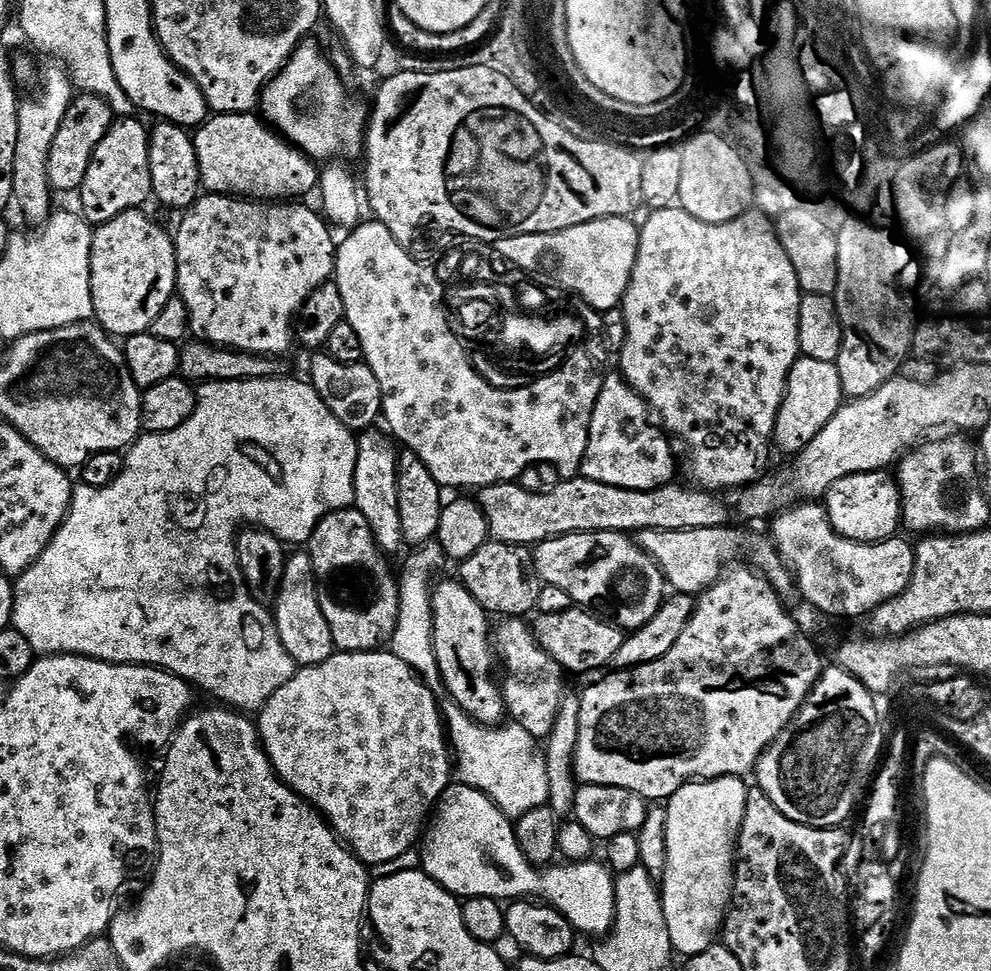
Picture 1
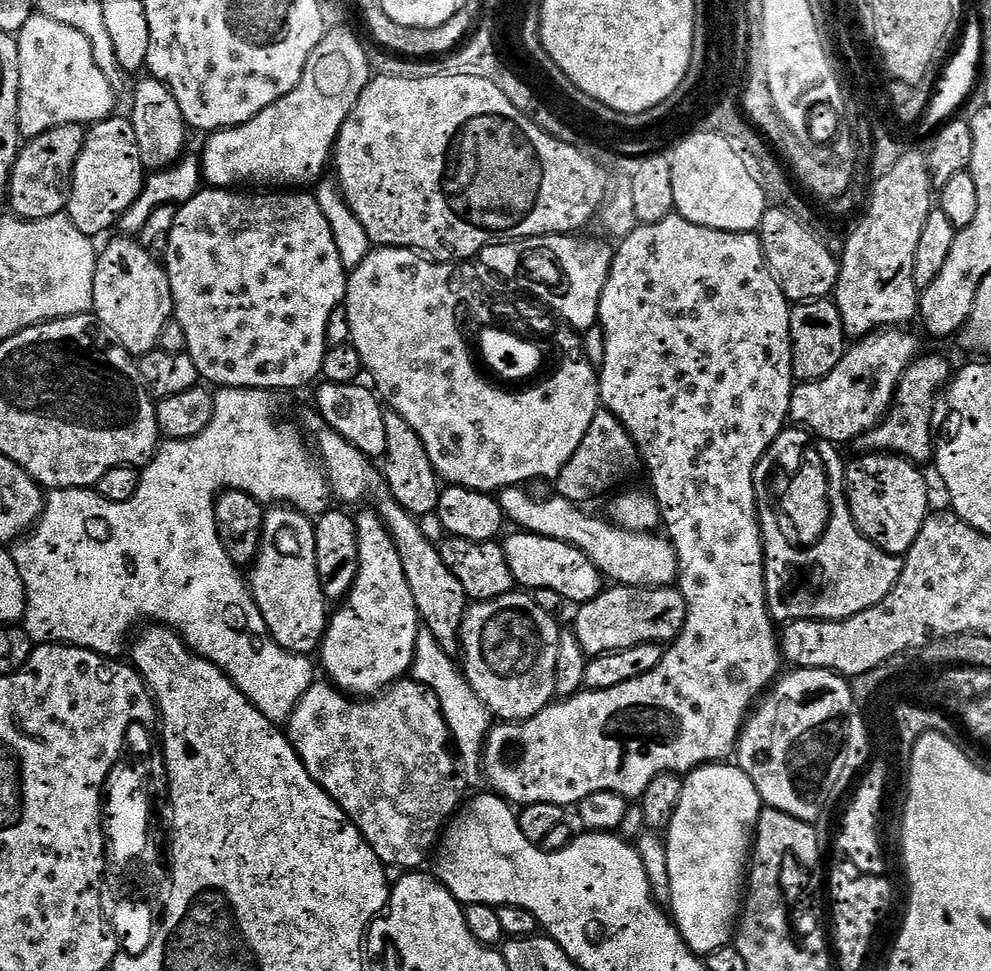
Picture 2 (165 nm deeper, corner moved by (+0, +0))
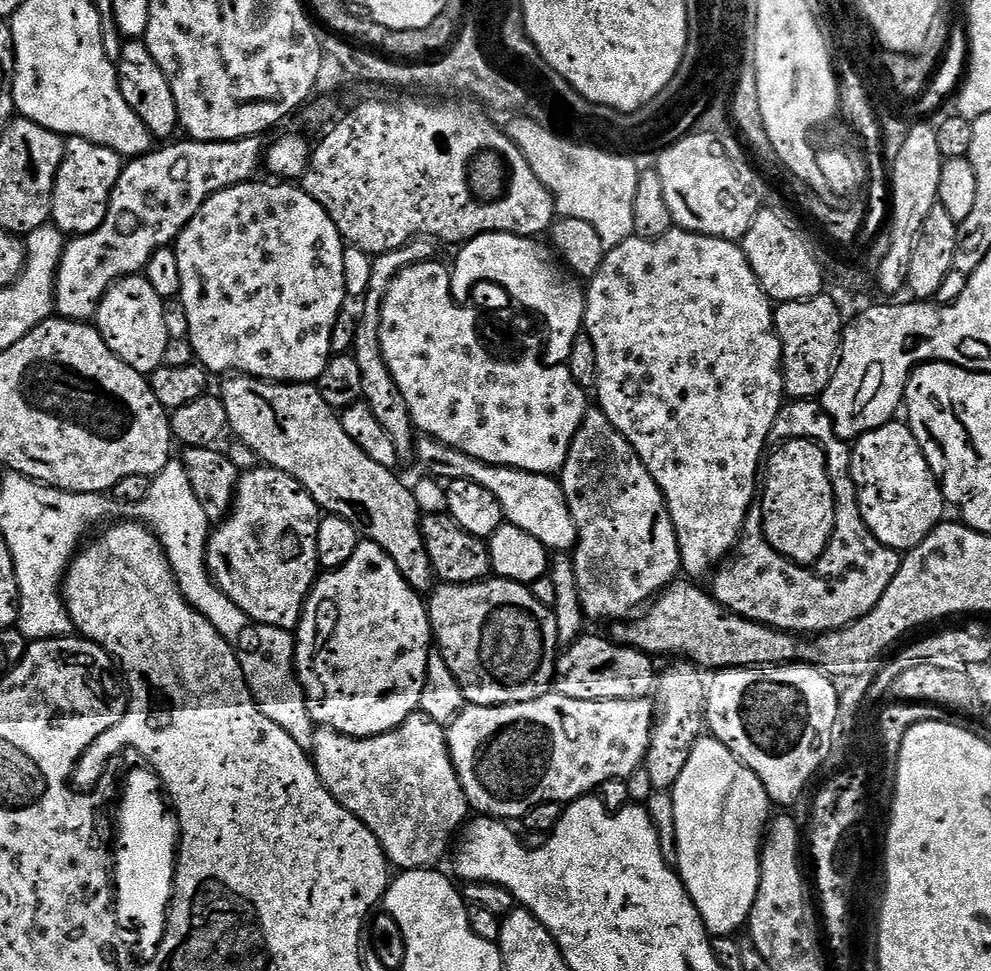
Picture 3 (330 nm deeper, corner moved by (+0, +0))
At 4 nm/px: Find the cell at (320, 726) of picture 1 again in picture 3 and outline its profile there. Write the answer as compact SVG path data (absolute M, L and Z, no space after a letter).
M419 710L410 714L394 730L370 738L354 738L333 728L317 727L314 746L310 750L320 781L328 787L330 795L356 820L360 820L378 838L385 856L397 869L435 869L444 855L449 855L454 837L463 829L470 816L470 805L462 782L448 753L445 725L434 722L430 714Z

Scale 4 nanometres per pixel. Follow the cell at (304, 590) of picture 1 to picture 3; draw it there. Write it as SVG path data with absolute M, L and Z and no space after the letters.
M257 466L245 471L236 486L231 515L211 529L208 538L208 572L228 597L252 620L275 628L295 629L304 612L304 602L313 591L318 573L318 526L322 510L312 495L277 468Z

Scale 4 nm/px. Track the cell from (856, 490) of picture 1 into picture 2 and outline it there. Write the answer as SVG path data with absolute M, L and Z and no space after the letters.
M860 454L856 461L849 463L846 468L848 474L848 505L850 514L854 514L854 522L870 542L874 542L883 552L889 552L903 557L914 546L922 526L928 521L928 484L919 467L913 461L902 456L891 454Z

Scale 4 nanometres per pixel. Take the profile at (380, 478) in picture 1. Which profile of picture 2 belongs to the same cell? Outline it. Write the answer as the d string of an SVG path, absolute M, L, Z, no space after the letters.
M375 510L364 512L355 517L358 534L358 578L348 591L340 608L331 613L328 629L324 632L324 640L319 646L320 664L329 681L341 692L353 698L371 698L379 696L384 689L403 680L412 671L416 639L422 631L420 615L414 606L414 594L410 594L410 585L406 582L406 570L402 570L402 558L398 558L398 546L394 546L394 538L385 526L384 519Z

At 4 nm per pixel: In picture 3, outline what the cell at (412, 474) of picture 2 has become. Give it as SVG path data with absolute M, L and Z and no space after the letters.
M417 238L400 248L383 252L381 256L373 259L370 270L370 286L362 297L364 309L358 312L356 333L350 353L354 362L358 362L362 374L363 403L370 406L374 418L378 418L378 423L386 429L386 434L390 434L390 438L394 442L394 450L398 450L398 458L401 462L407 462L408 459L411 461L415 457L418 429L412 422L410 406L406 406L406 398L402 398L402 390L398 390L398 382L394 382L394 374L390 374L390 366L386 366L386 358L382 354L380 308L384 305L388 287L392 284L394 277L412 264L423 264L431 261L435 257L432 255L435 254L436 247L438 244L435 239Z

